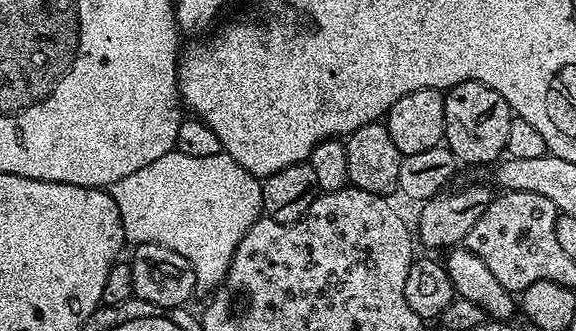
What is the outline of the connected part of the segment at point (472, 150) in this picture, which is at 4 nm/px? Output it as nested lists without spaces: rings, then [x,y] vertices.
[[[478,80],[460,82],[445,93],[445,98],[445,147],[449,148],[461,163],[463,160],[466,164],[493,165],[506,151],[508,126],[512,119],[508,102],[504,102],[504,98],[500,98],[500,94],[492,90],[492,86],[484,86]]]

